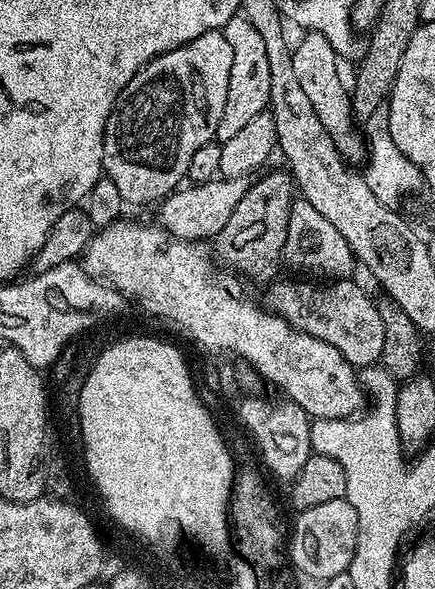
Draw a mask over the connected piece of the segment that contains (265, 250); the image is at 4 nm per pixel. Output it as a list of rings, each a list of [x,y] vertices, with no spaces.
[[[273,171],[262,179],[254,178],[250,182],[249,190],[235,205],[227,225],[223,225],[223,229],[215,237],[217,255],[222,263],[220,266],[246,280],[276,280],[281,263],[283,267],[289,208],[295,199],[295,184],[292,178],[282,171]]]

